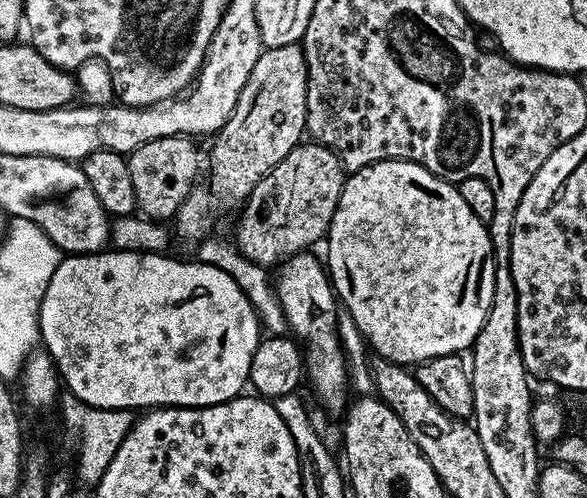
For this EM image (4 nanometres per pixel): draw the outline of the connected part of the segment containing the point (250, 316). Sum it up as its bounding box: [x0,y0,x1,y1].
[40,250,262,410]

